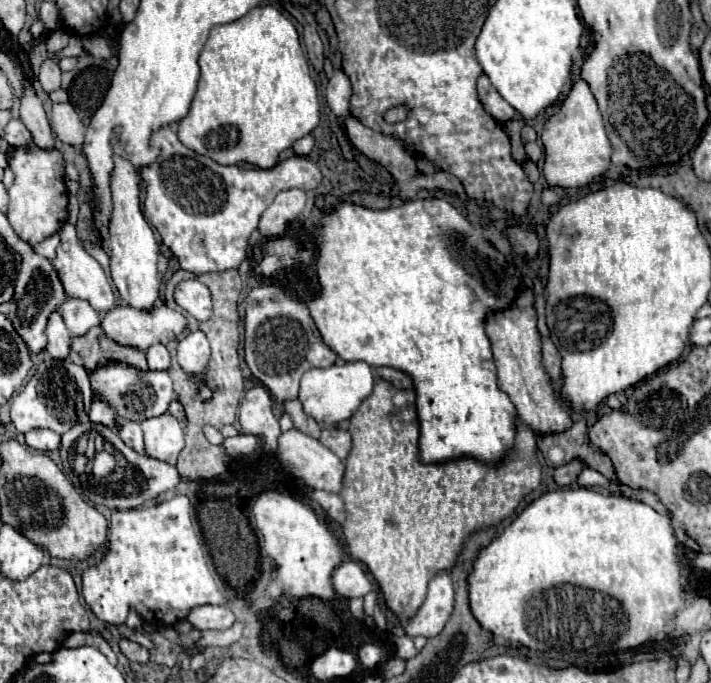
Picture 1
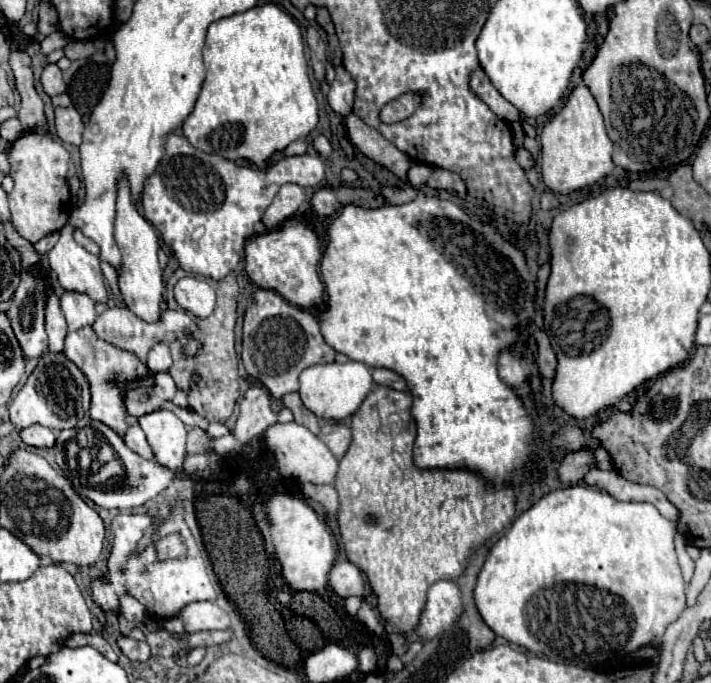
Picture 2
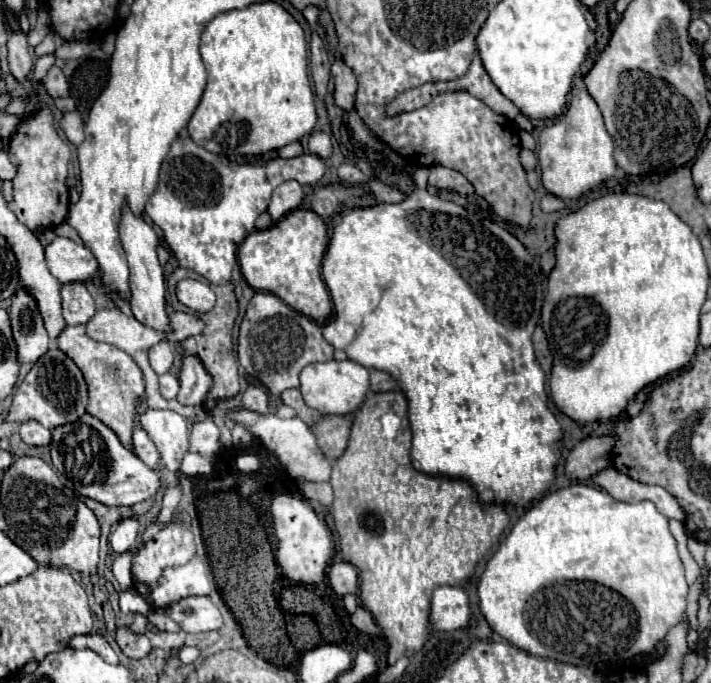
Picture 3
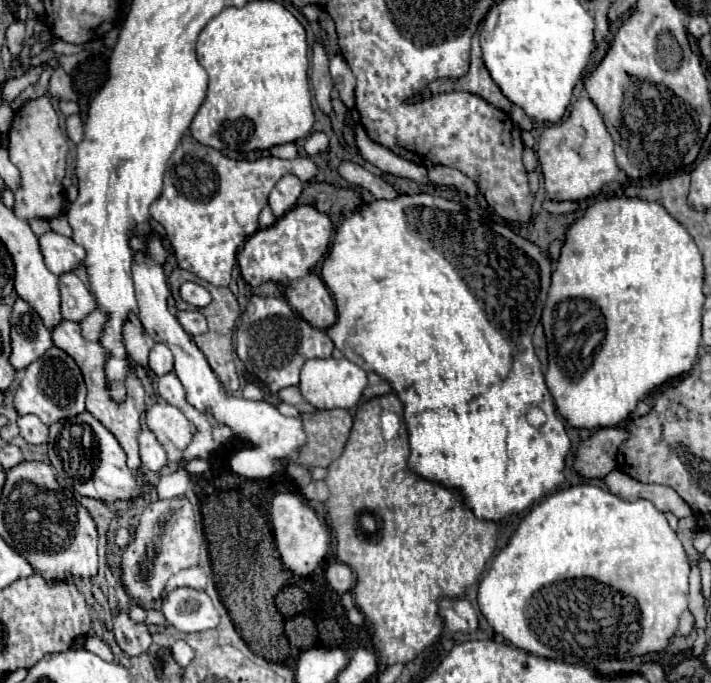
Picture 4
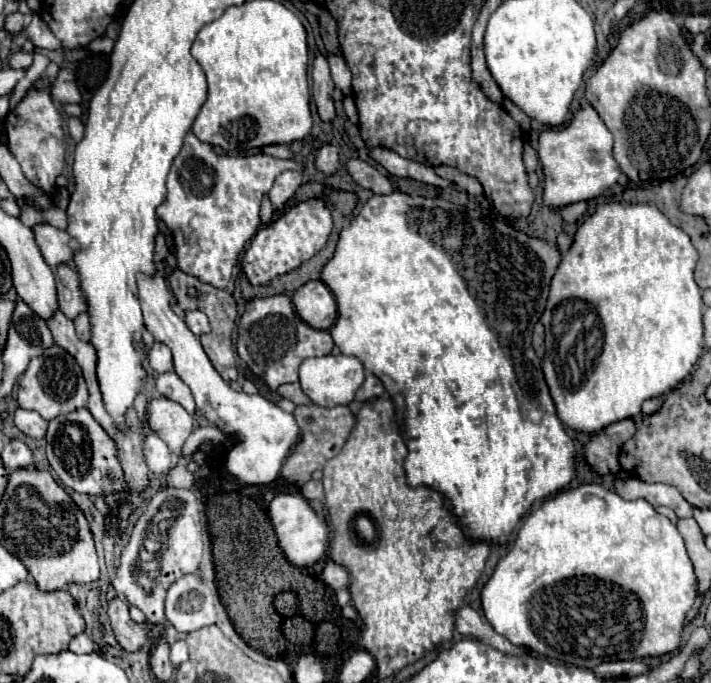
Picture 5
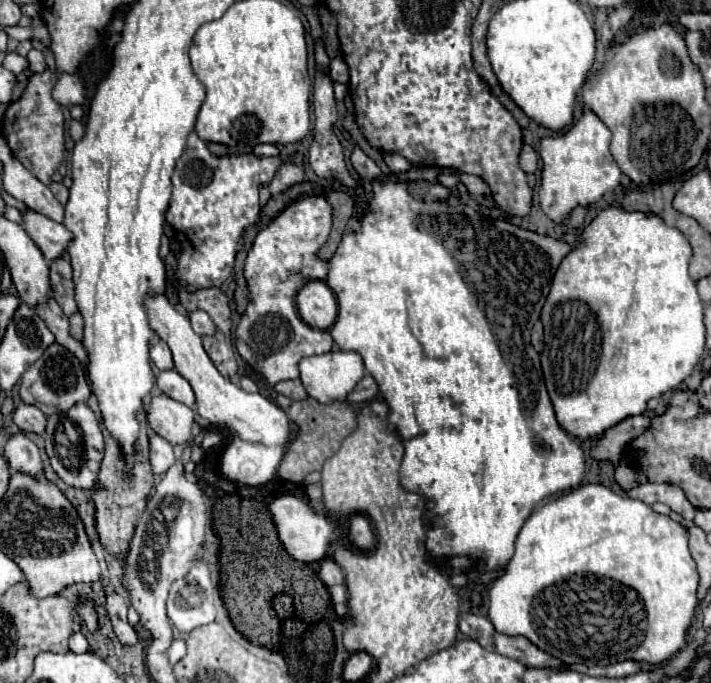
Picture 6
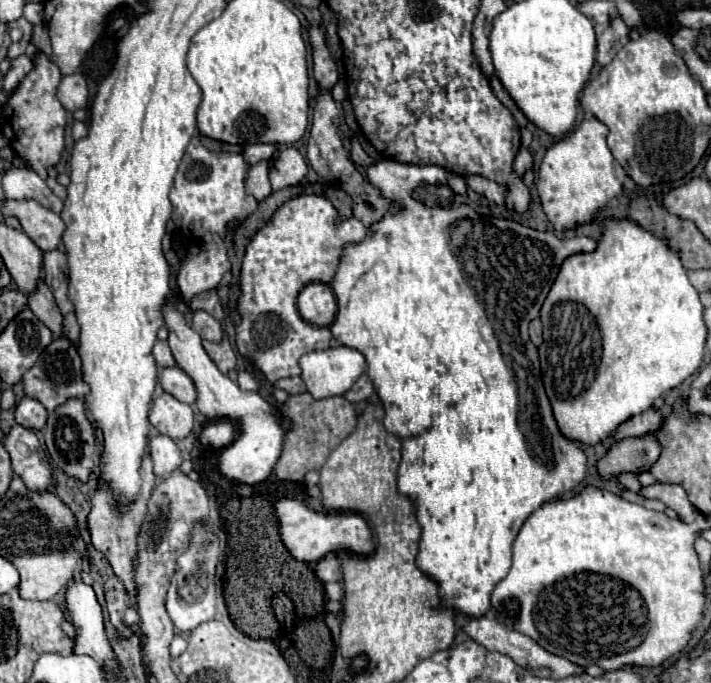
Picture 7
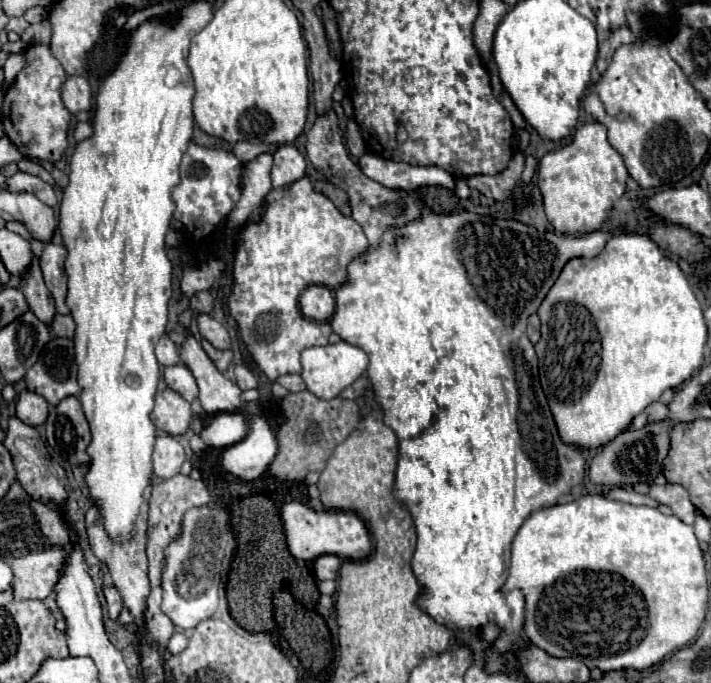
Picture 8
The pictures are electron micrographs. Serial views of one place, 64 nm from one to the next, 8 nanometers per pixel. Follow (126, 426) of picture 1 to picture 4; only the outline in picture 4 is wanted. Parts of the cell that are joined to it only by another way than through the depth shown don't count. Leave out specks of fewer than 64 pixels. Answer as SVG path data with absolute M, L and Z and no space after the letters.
M142 426L142 430L140 430L138 444L140 444L140 460L142 460L142 466L146 470L158 472L166 464L166 452L158 444L156 436L146 426Z

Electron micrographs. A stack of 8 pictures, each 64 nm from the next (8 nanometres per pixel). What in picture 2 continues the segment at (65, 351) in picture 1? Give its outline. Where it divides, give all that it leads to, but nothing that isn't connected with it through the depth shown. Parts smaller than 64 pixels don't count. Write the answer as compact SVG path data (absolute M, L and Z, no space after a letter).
M50 292L46 302L46 332L50 340L48 350L64 352L64 336L68 334L68 328L66 328L66 320L60 310L60 298L56 296L56 292Z

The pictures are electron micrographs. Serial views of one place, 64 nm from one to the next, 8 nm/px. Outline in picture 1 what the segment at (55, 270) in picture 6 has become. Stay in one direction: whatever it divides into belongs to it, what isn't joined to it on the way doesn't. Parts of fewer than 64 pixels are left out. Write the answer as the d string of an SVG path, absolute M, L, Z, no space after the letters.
M68 298L68 302L62 306L62 318L74 338L84 336L88 328L100 324L100 316L92 310L92 306L86 300L76 300L76 298Z

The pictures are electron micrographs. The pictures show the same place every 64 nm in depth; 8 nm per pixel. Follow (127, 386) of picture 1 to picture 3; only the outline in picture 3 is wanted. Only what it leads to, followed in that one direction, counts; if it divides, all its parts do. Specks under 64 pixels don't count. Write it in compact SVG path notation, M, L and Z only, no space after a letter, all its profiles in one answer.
M166 372L166 374L160 376L160 394L162 394L166 400L176 398L178 388L180 388L180 382L178 382L178 378L176 378L172 372Z

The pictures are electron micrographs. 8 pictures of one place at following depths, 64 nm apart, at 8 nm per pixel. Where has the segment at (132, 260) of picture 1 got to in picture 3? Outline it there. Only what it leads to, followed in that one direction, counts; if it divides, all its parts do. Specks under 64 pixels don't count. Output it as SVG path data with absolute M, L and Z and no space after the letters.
M124 204L122 208L122 220L118 224L118 232L120 232L120 242L122 248L126 252L128 258L128 268L130 268L130 298L128 304L132 308L132 314L136 316L136 320L140 320L144 326L156 328L156 330L168 330L168 316L166 316L166 286L164 286L164 274L162 274L162 266L158 262L156 256L156 246L158 246L158 236L154 232L154 228L132 214L132 210L128 208L128 204Z

